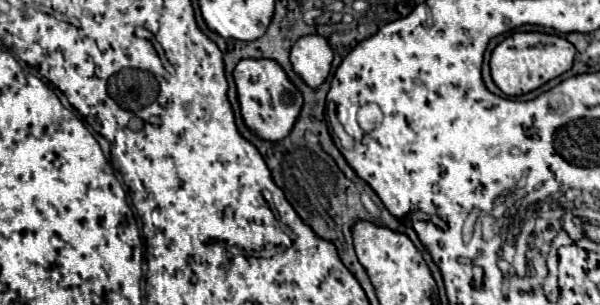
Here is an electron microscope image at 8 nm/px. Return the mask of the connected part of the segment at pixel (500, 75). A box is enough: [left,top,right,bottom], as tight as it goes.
[490,32,576,96]

